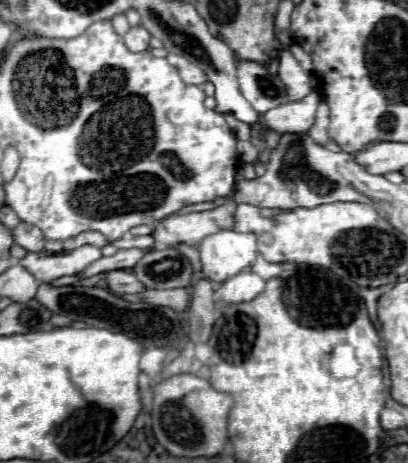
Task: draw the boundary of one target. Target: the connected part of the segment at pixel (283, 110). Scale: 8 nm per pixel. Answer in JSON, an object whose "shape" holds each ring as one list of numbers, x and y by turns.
{"shape":[[312,91,306,99,278,105,264,113,264,123,276,133,306,133,314,123,314,113,322,95]]}

